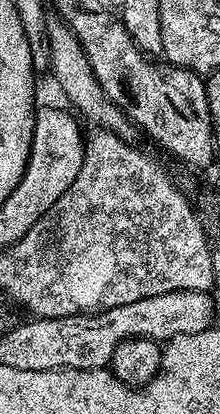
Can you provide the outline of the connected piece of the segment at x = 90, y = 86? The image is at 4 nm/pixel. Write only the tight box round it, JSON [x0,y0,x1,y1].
[46,20,136,140]

